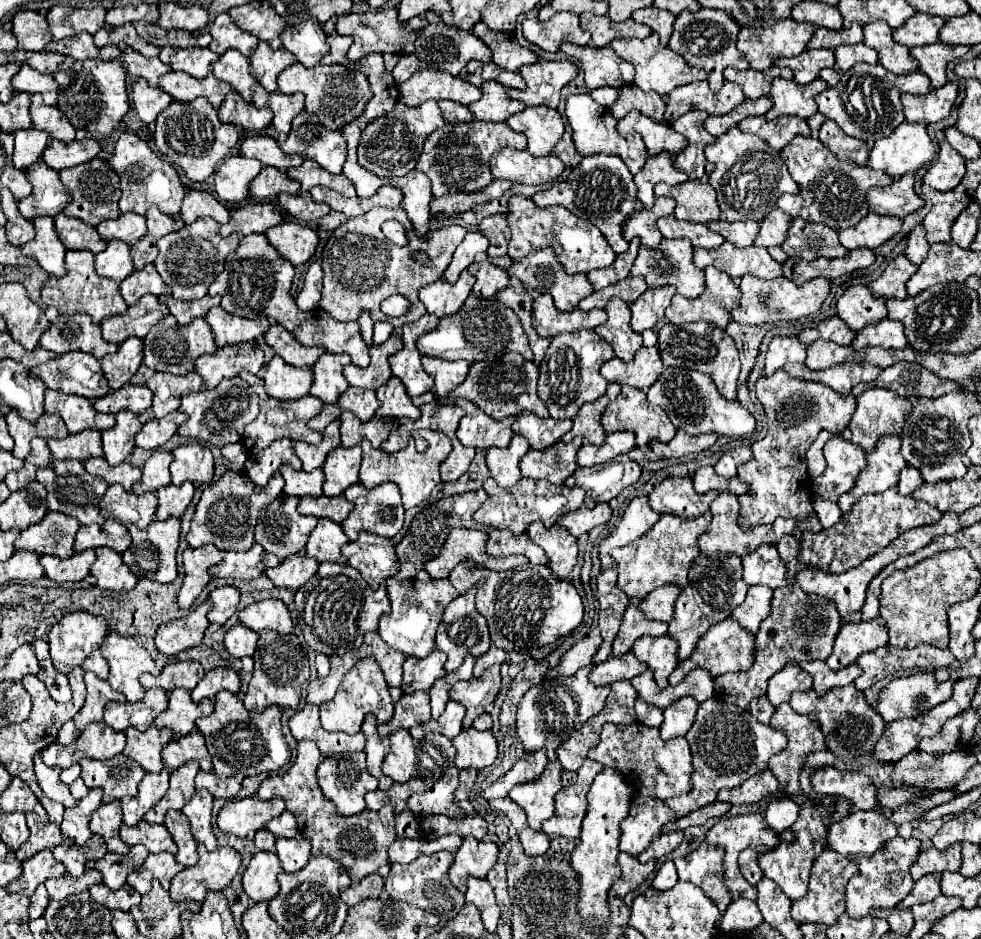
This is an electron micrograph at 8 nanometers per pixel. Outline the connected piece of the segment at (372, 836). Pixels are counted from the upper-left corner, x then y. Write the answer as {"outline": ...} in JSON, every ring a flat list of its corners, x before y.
{"outline":[[299,741,299,755,293,767,283,775,267,777,261,783,257,795,261,799,283,797,287,803,287,811,291,811,297,819,299,831,313,841,313,857,325,855,339,861,347,869,351,881,357,885,365,875,375,873,381,865,387,863,387,849,397,839,393,809,391,805,383,805,379,811,365,809,353,817,339,815,333,801,327,799,317,785,317,767,321,761,323,755,313,741]]}

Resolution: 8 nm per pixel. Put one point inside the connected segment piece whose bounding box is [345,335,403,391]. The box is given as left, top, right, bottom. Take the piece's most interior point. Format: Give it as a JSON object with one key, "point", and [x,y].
{"point":[377,374]}

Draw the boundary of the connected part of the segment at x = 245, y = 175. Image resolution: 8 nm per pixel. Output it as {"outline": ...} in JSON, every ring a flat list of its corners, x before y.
{"outline":[[243,155,227,157,219,171,215,173,215,191,221,201,243,201,249,197,249,183,261,171,257,159,247,159]]}

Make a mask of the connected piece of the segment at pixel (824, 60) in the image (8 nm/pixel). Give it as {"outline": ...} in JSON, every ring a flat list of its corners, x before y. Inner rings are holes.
{"outline":[[815,49,815,51,803,51,797,57,777,59,775,65,793,69,793,73,795,73,793,81,799,85,807,85,813,79,817,79,817,75,823,67,833,67,835,57,833,57,833,51,829,51,829,49]]}

